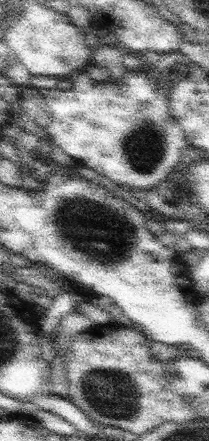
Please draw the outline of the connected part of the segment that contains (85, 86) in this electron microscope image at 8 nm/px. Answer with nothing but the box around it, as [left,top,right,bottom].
[39,69,190,191]

